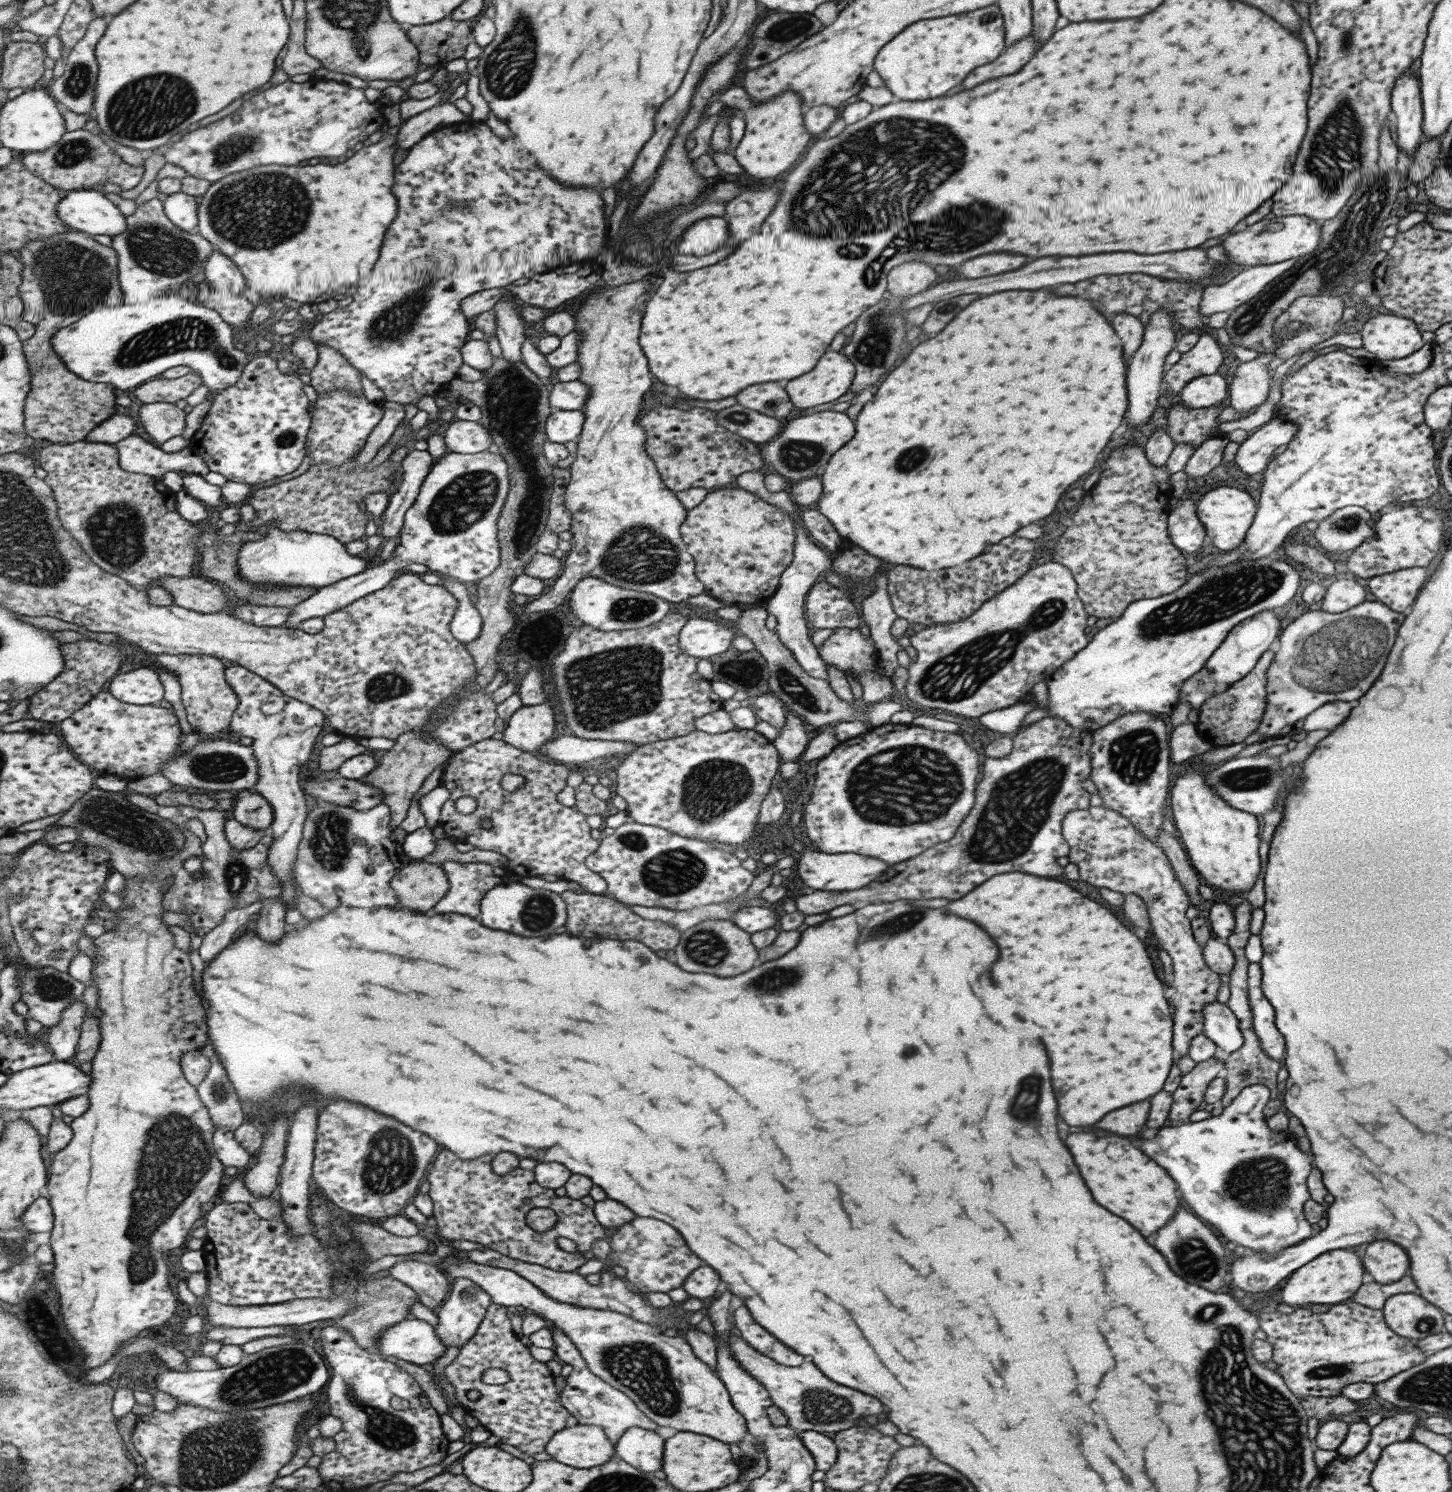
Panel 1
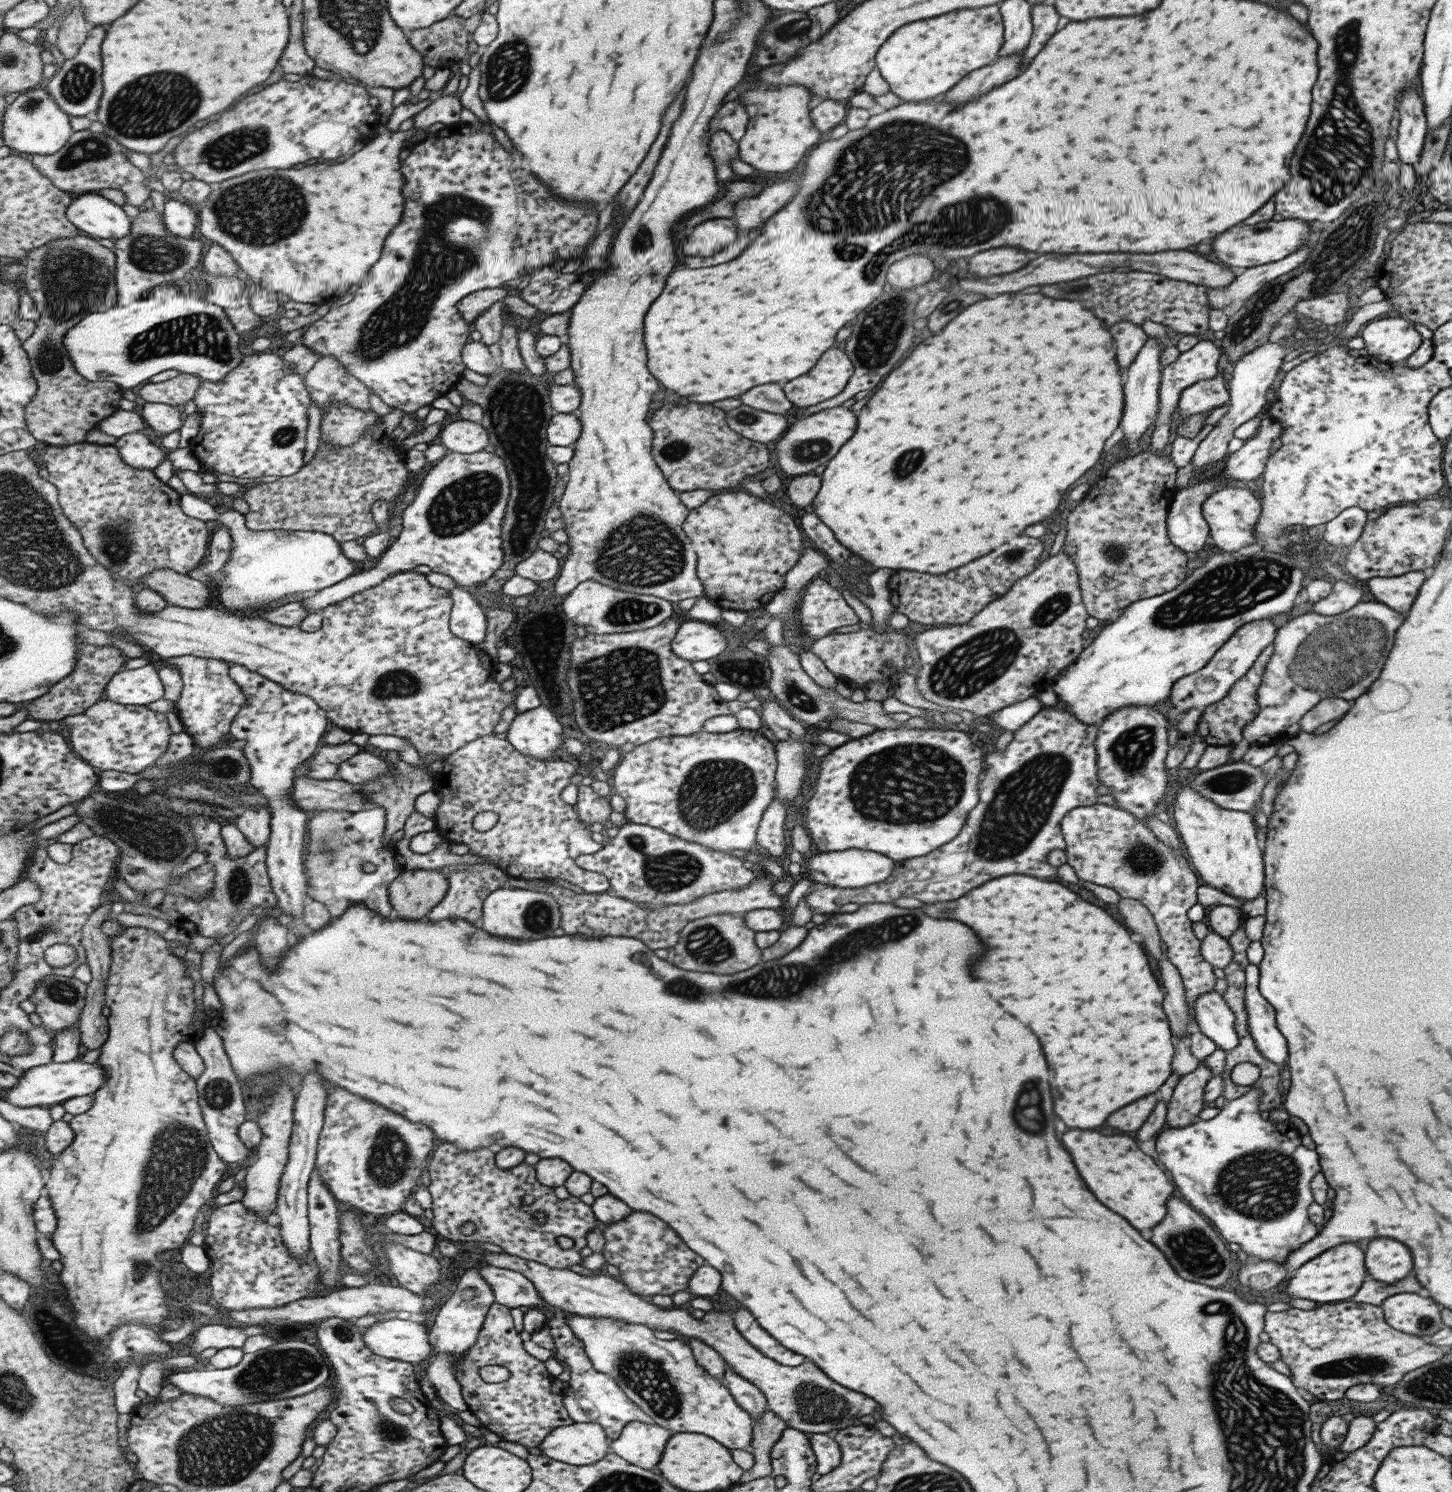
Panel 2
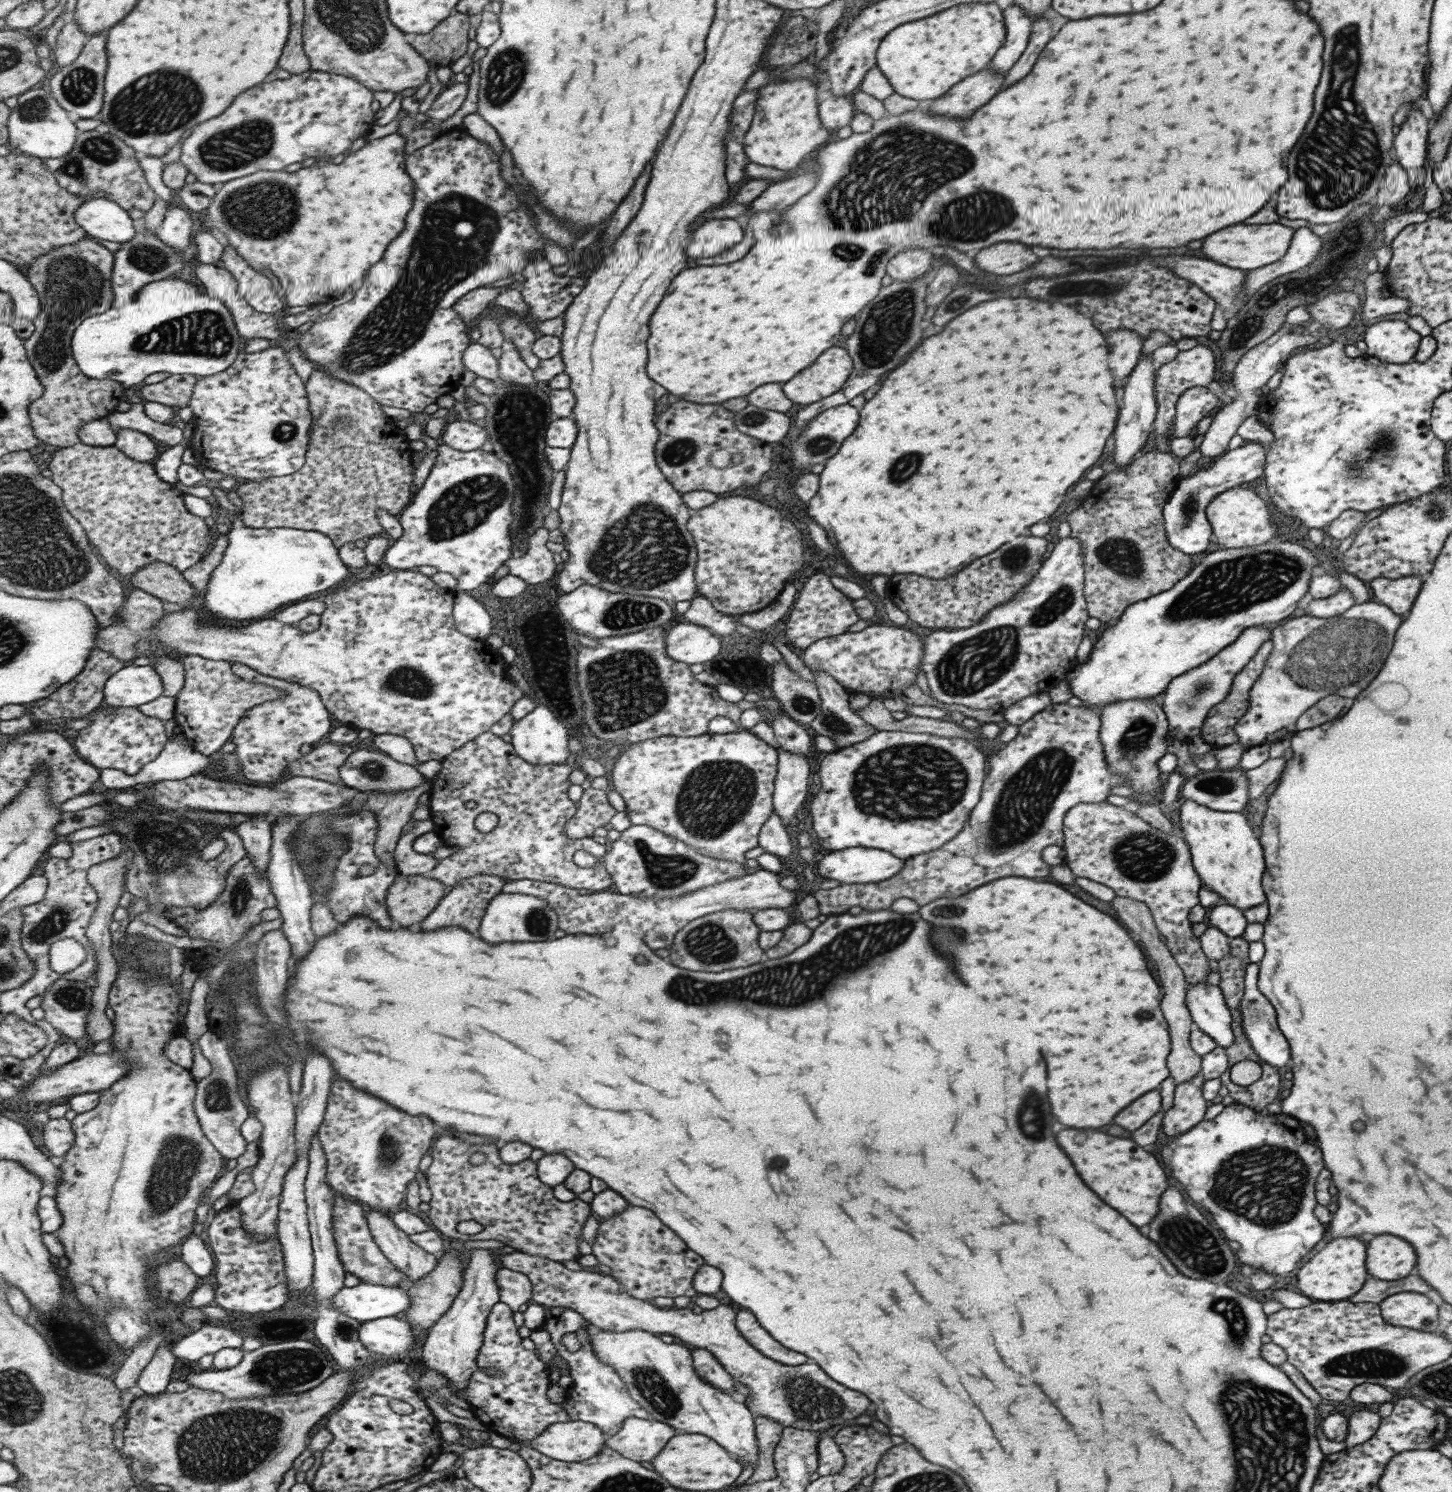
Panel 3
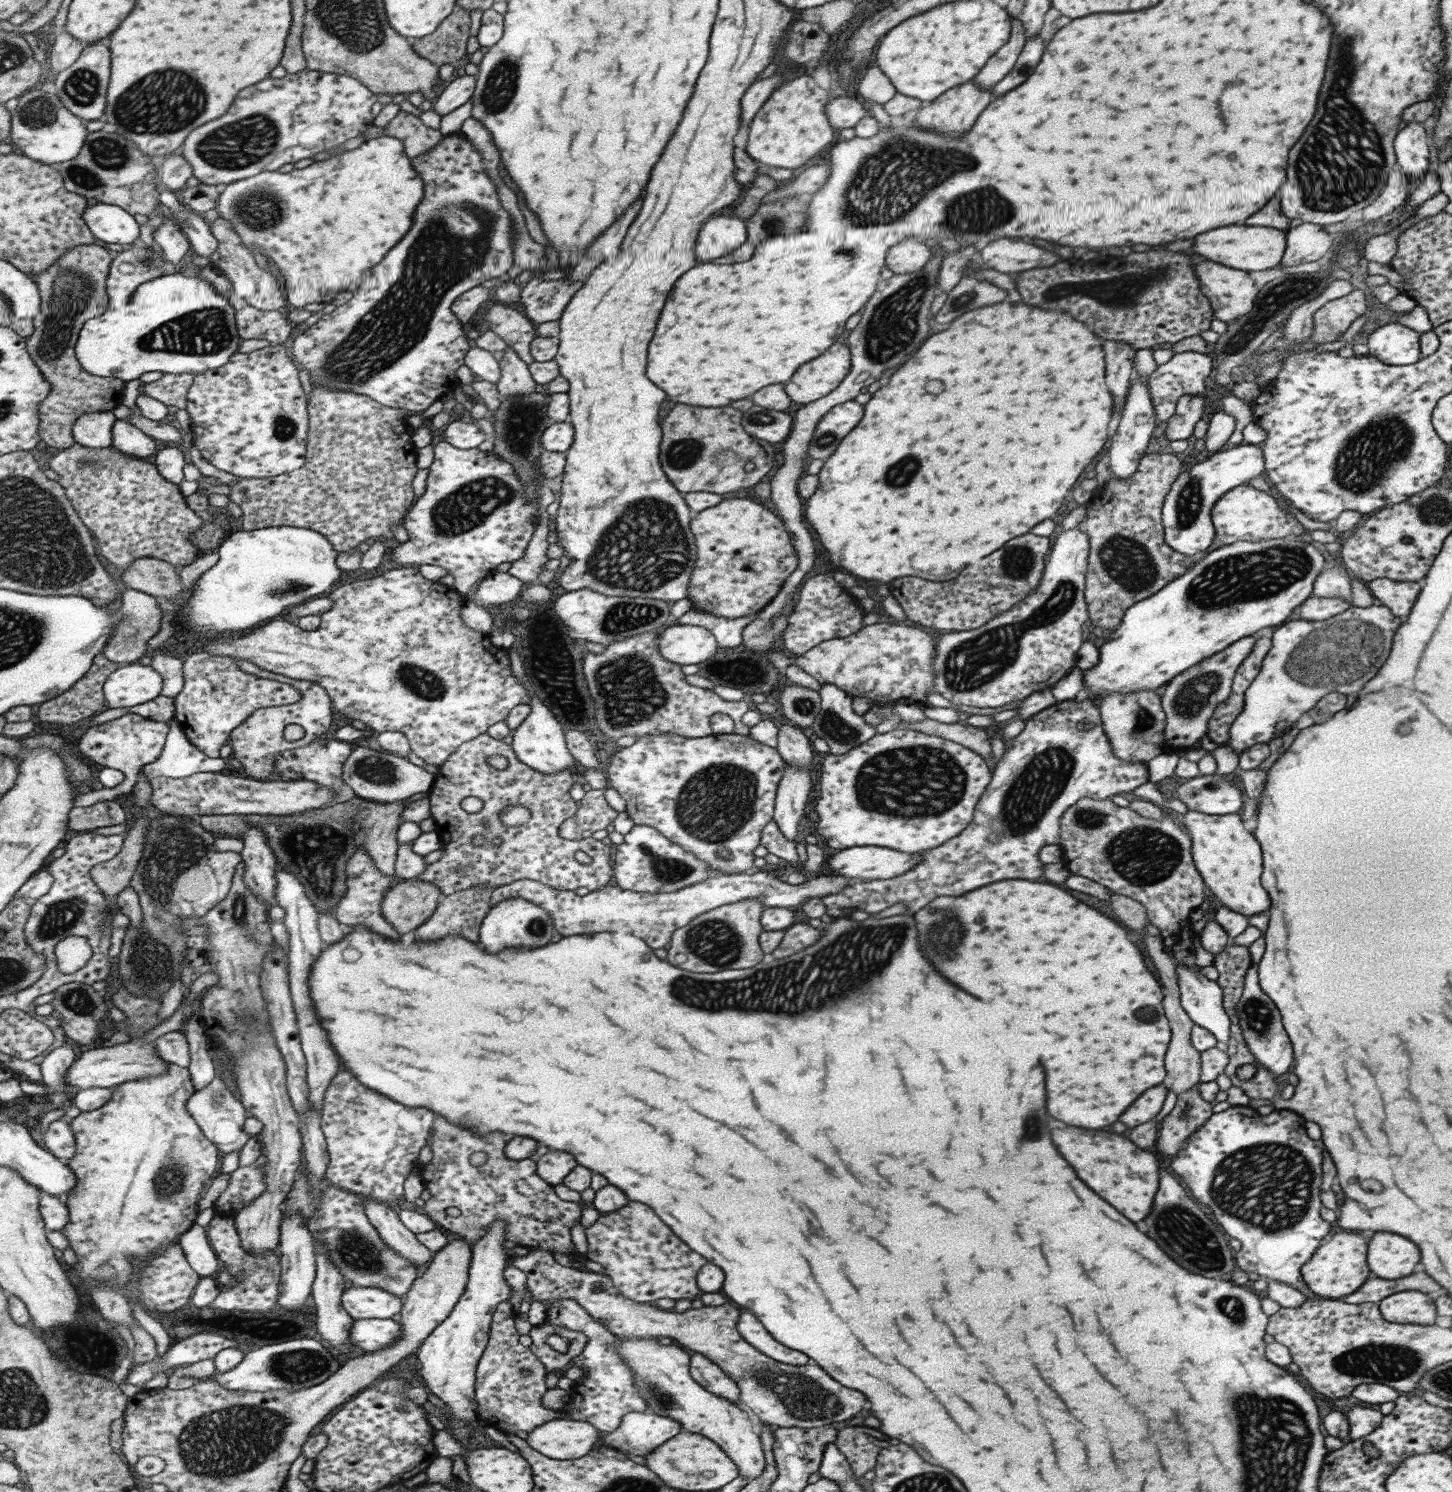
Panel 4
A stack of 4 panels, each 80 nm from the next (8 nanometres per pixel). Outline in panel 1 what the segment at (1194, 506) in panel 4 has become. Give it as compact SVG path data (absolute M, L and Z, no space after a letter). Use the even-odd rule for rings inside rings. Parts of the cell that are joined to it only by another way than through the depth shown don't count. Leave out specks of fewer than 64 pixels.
M1271 418L1239 443L1233 462L1246 475L1262 472L1278 446L1286 445L1295 436L1296 426ZM1185 497L1185 500L1178 501L1173 511L1168 512L1166 519L1166 532L1171 545L1185 553L1201 549L1203 540L1207 539L1203 525L1194 512L1196 502L1191 497Z

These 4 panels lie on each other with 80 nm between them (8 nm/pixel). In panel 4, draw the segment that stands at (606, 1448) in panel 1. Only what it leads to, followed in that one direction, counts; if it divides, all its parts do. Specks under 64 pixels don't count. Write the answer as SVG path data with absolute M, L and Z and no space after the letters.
M559 1418L529 1430L525 1439L539 1454L555 1460L575 1460L600 1443L602 1434L592 1424Z

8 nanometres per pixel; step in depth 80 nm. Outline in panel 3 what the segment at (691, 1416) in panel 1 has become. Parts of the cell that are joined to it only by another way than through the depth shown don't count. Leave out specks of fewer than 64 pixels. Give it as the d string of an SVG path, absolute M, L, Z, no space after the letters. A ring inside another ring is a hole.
M501 1267L498 1270L498 1285L501 1286L502 1301L514 1311L533 1301L533 1287L522 1272ZM587 1324L587 1329L589 1329L588 1340L594 1350L594 1356L619 1375L630 1397L643 1407L649 1418L667 1423L673 1428L675 1434L702 1434L722 1446L735 1460L740 1458L753 1464L753 1467L756 1465L758 1448L754 1435L753 1414L743 1403L734 1402L729 1393L715 1388L695 1374L688 1346L678 1341L665 1343L658 1336L644 1330L615 1332L597 1329L589 1324Z

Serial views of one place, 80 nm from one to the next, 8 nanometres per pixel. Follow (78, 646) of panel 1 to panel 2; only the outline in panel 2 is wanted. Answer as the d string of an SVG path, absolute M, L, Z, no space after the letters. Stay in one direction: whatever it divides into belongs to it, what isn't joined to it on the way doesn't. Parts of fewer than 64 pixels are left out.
M77 644L77 664L75 670L56 682L48 694L43 694L34 701L28 702L27 709L30 711L31 718L35 720L46 720L54 722L70 716L83 714L90 709L96 702L103 700L107 685L111 679L123 670L122 652L113 646L95 646L93 644Z

